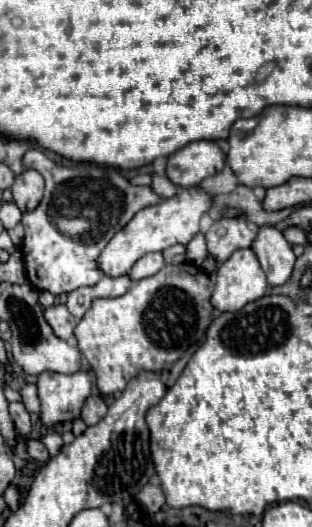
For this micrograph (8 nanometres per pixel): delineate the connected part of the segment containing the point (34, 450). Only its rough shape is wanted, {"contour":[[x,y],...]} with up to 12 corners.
{"contour":[[28,440],[28,454],[36,462],[50,460],[40,440]]}

